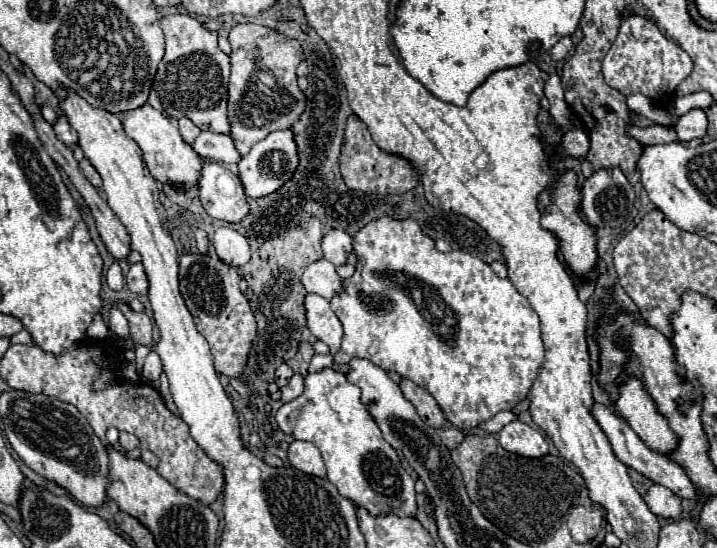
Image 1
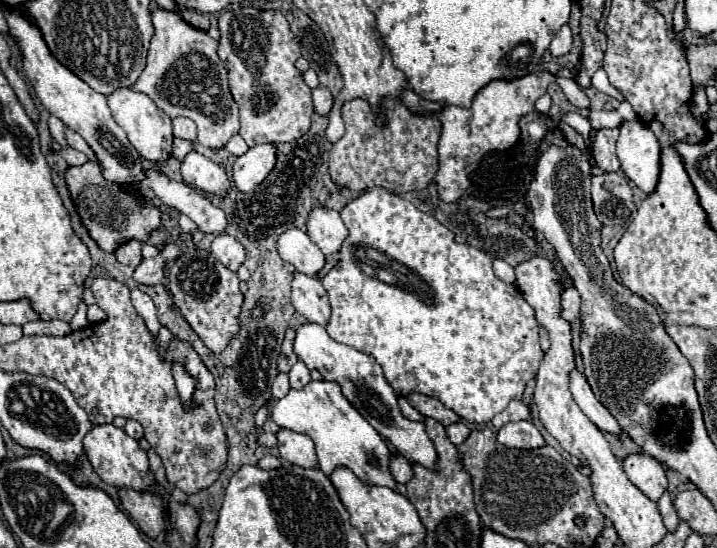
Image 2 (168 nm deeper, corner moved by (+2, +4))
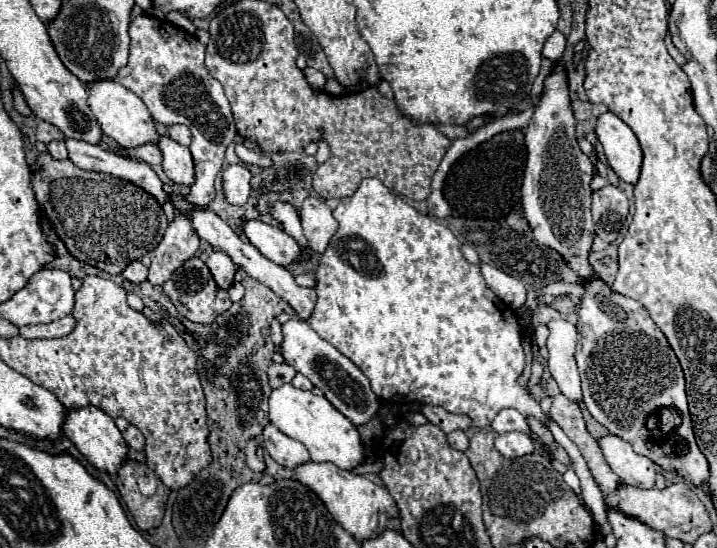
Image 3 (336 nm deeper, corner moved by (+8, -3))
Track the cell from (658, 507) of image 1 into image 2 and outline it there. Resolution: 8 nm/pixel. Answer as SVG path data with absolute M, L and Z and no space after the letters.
M630 455L624 459L624 471L628 479L650 499L658 501L668 487L664 467L650 455Z

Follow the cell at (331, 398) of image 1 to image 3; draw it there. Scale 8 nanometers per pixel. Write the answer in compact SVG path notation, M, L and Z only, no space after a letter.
M284 384L274 388L270 394L270 422L284 432L286 436L302 442L312 462L332 462L338 468L352 470L362 462L362 442L356 426L340 414L324 396L316 396L312 392L304 392L294 388L292 384Z

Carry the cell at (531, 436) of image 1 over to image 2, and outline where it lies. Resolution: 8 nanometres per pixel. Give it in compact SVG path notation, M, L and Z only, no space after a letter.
M516 421L498 429L498 443L514 449L536 449L544 447L544 437L532 421Z

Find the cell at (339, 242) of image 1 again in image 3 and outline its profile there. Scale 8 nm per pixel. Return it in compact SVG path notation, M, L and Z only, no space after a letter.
M308 196L302 202L300 208L300 218L302 218L302 228L304 228L304 236L310 242L312 250L316 254L322 254L332 238L332 234L338 228L338 222L332 216L332 210L326 206L326 202L322 198L316 196Z

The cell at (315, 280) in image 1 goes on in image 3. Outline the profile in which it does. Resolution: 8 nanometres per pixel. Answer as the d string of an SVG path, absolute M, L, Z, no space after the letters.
M242 218L240 230L252 246L256 246L268 260L280 266L288 266L290 262L302 258L302 248L296 244L294 238L288 238L288 234L284 234L278 226Z

